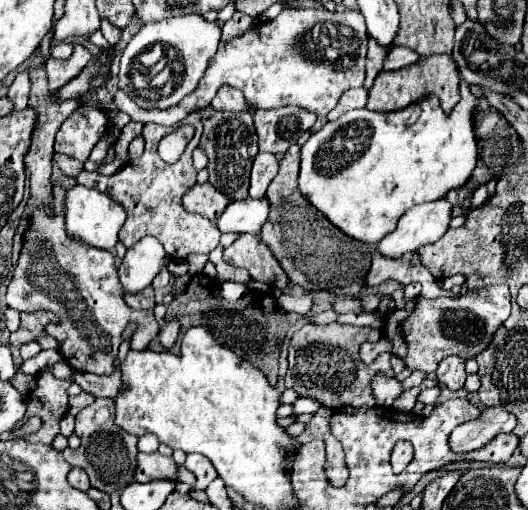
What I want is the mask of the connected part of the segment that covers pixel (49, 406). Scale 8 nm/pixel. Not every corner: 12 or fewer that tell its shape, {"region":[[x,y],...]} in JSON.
{"region":[[38,375],[28,397],[26,419],[44,423],[26,441],[52,443],[66,413],[70,381]]}

